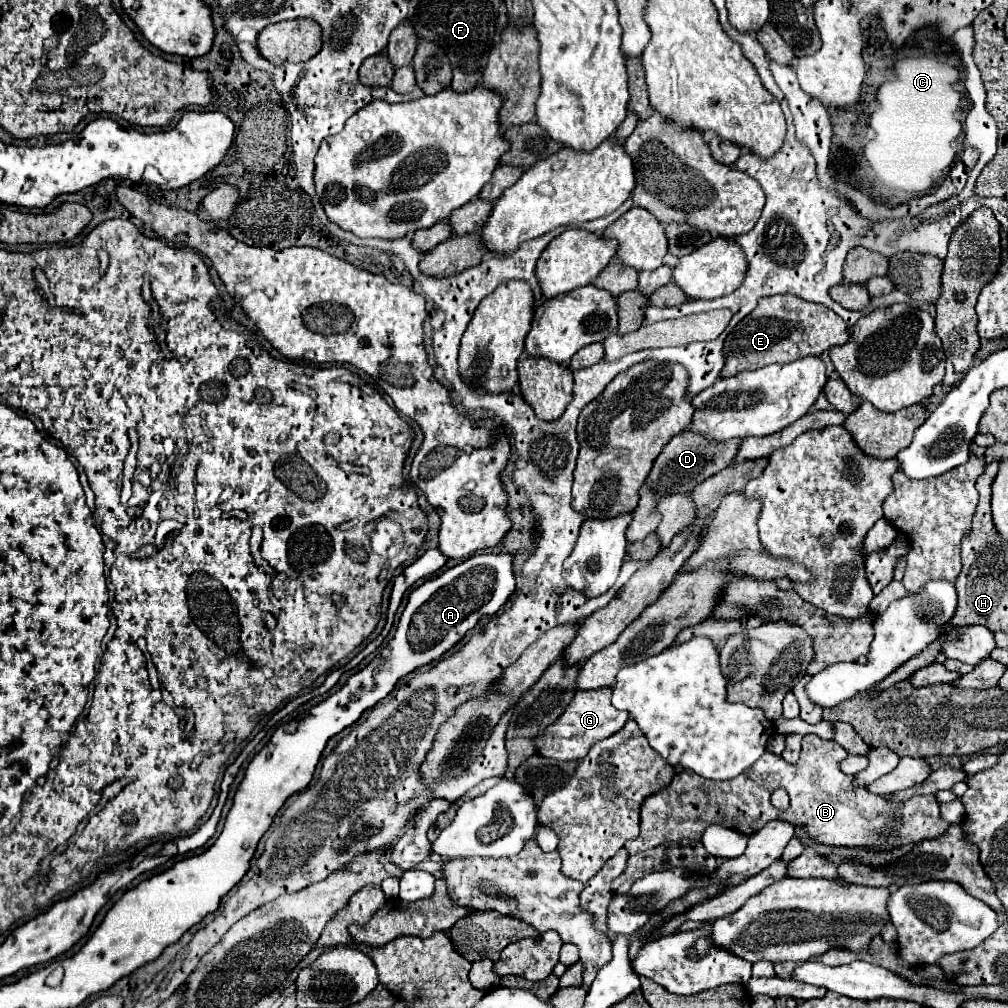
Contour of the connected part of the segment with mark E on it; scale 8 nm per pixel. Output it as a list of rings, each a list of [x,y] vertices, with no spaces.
[[[796,295],[762,297],[756,309],[744,317],[724,341],[726,365],[720,373],[722,379],[742,371],[754,371],[772,363],[792,363],[804,357],[818,357],[826,349],[848,343],[846,323],[828,307],[798,299]]]

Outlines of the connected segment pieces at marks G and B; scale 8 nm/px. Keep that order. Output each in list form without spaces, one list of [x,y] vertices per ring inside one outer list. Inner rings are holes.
[[[596,689],[596,691],[576,691],[572,703],[566,707],[566,711],[536,739],[536,753],[542,757],[558,759],[558,761],[572,761],[572,759],[584,759],[592,745],[598,741],[614,735],[624,727],[628,721],[626,711],[618,711],[612,703],[612,689]]]
[[[806,735],[802,743],[802,755],[796,765],[788,765],[782,757],[766,751],[752,769],[746,769],[740,777],[728,779],[728,781],[710,781],[700,775],[696,775],[690,769],[684,769],[682,773],[676,773],[672,781],[660,789],[658,793],[650,795],[644,799],[640,807],[640,835],[634,841],[628,841],[624,847],[628,849],[630,855],[638,851],[652,849],[664,841],[680,841],[684,837],[688,839],[700,839],[702,831],[710,823],[724,823],[728,827],[736,827],[746,835],[756,833],[762,829],[768,821],[772,819],[782,819],[790,821],[796,827],[802,825],[818,843],[826,845],[850,845],[850,847],[872,847],[872,849],[894,849],[904,843],[918,843],[922,839],[932,839],[944,833],[946,825],[940,821],[940,811],[938,811],[938,801],[934,795],[916,795],[904,805],[888,805],[886,795],[870,795],[866,793],[864,787],[854,789],[852,785],[852,775],[844,775],[838,767],[838,761],[846,757],[846,749],[840,747],[836,741],[824,741],[818,735]],[[784,787],[790,795],[790,807],[786,811],[778,811],[770,803],[770,795],[778,789]]]

